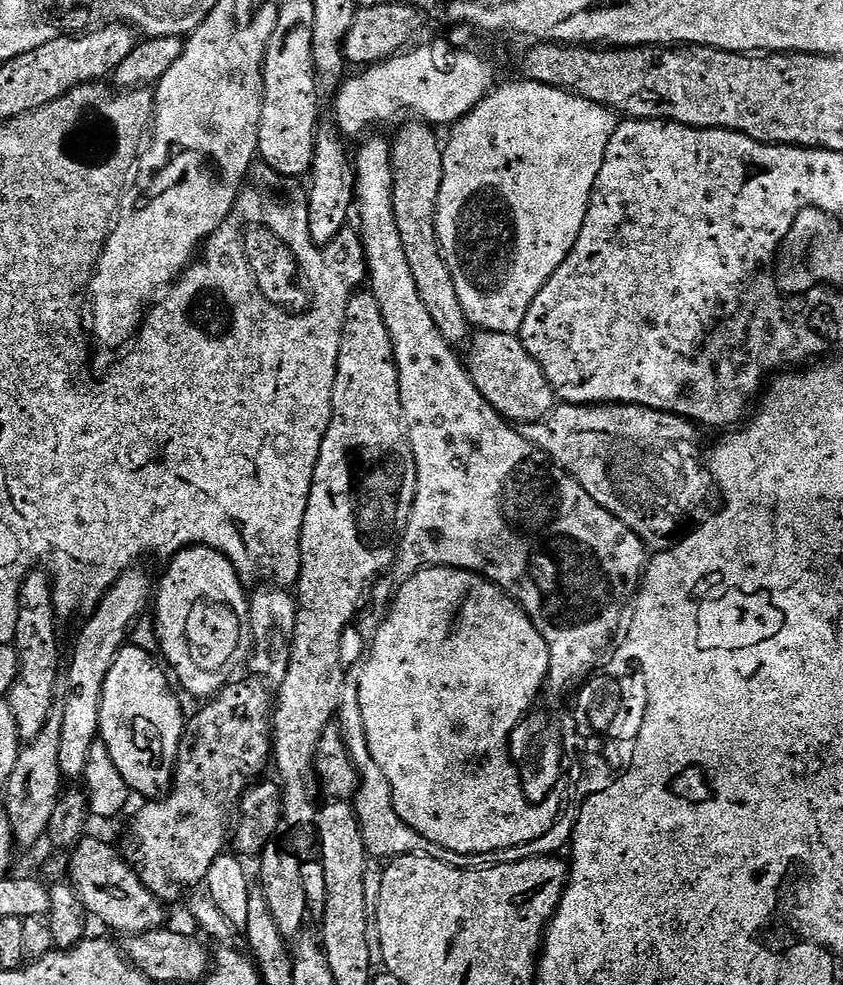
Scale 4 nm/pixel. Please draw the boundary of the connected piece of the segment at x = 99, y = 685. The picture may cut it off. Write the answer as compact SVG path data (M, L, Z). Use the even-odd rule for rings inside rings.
M139 566L128 568L112 583L111 588L97 604L95 612L87 617L84 629L76 636L76 645L72 648L72 661L66 664L66 684L68 680L68 697L62 700L62 746L58 753L58 766L61 777L79 781L86 770L86 758L90 755L90 746L100 735L100 711L102 710L102 698L104 697L104 679L110 674L110 666L114 666L114 658L125 647L134 625L141 619L144 607L149 607L154 596L154 580L151 580Z

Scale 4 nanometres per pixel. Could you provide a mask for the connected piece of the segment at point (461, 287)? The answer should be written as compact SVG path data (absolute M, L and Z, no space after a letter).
M515 79L509 84L501 83L493 87L492 91L482 98L482 102L478 102L478 106L474 106L462 119L451 125L452 137L443 145L444 173L442 190L438 194L436 207L436 229L440 248L444 252L446 266L450 266L454 286L458 289L458 299L462 301L462 310L468 316L469 325L485 332L513 334L519 333L526 318L526 310L530 302L534 302L538 290L542 290L542 286L546 286L554 270L558 270L558 266L566 262L570 250L574 250L574 242L578 242L578 234L582 230L582 222L586 218L586 210L592 197L592 187L598 178L598 170L602 170L602 158L606 158L606 146L610 146L610 138L618 123L617 113L605 104L576 96L575 93L567 92L564 88L539 84L536 80Z

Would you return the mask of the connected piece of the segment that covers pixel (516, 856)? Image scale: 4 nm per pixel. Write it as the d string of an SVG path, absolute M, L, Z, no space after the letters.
M345 675L338 713L338 731L341 738L344 739L344 745L354 762L356 773L360 779L354 793L354 807L358 822L362 826L362 838L369 857L379 858L381 861L387 862L396 859L397 856L429 856L451 868L483 868L485 865L509 864L519 860L529 860L535 856L556 856L559 853L559 848L567 849L569 847L572 832L576 829L575 819L572 818L557 820L547 834L542 838L534 838L534 842L526 842L522 846L510 846L506 850L494 850L483 857L451 852L426 838L422 838L422 834L418 834L418 830L410 830L410 826L406 826L406 822L402 822L402 818L398 818L398 810L394 810L394 798L390 790L390 782L386 782L386 774L382 774L378 762L374 762L374 754L370 754L370 742L366 742L366 726L362 726L362 706L358 706L359 685L359 675Z

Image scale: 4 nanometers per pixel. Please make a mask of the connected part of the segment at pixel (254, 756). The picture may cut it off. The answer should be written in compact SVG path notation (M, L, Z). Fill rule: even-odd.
M249 675L248 680L240 680L237 684L231 682L225 683L215 696L207 701L208 704L201 712L191 713L190 719L185 723L184 733L180 739L178 746L178 754L176 755L176 766L172 773L172 783L174 787L167 794L149 799L136 812L136 817L132 820L132 833L128 836L128 841L122 847L122 855L125 860L131 864L132 868L138 875L140 881L144 883L162 902L168 900L176 900L183 894L184 888L190 888L194 884L203 885L210 874L210 866L214 866L214 862L218 857L225 855L227 846L230 844L230 825L234 820L234 809L237 807L238 801L241 799L242 793L249 787L250 782L265 775L264 767L269 767L270 757L272 756L272 709L274 707L274 692L271 687L260 677Z

